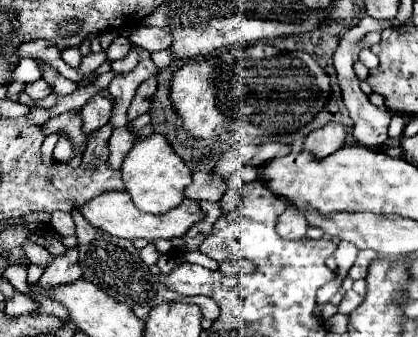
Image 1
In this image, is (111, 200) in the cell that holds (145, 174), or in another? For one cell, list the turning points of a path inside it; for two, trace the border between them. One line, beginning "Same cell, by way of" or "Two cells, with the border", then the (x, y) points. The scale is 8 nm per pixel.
Two cells, with the border (125, 190), (132, 197), (137, 209), (153, 215), (164, 215), (171, 211), (171, 209), (176, 209), (179, 205), (182, 205), (186, 198)

